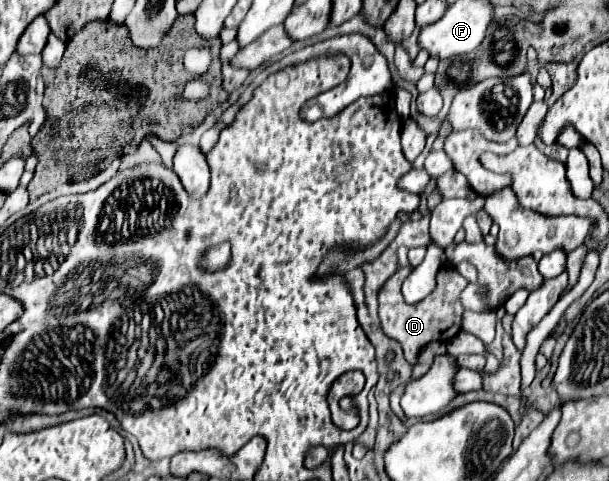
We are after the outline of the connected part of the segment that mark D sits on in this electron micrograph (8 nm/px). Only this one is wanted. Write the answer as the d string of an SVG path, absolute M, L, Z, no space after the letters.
M443 264L443 268L439 268L439 276L437 276L437 286L435 290L421 300L419 304L405 304L403 294L401 294L401 284L405 280L405 276L411 274L411 266L407 268L399 268L381 288L379 292L379 316L381 316L381 326L383 332L397 340L403 348L403 356L405 360L415 366L417 358L421 354L421 350L429 344L429 342L437 342L437 340L447 340L451 334L453 326L461 326L461 318L463 318L463 304L461 304L461 292L465 290L465 286L469 284L455 268L447 268L449 264Z

